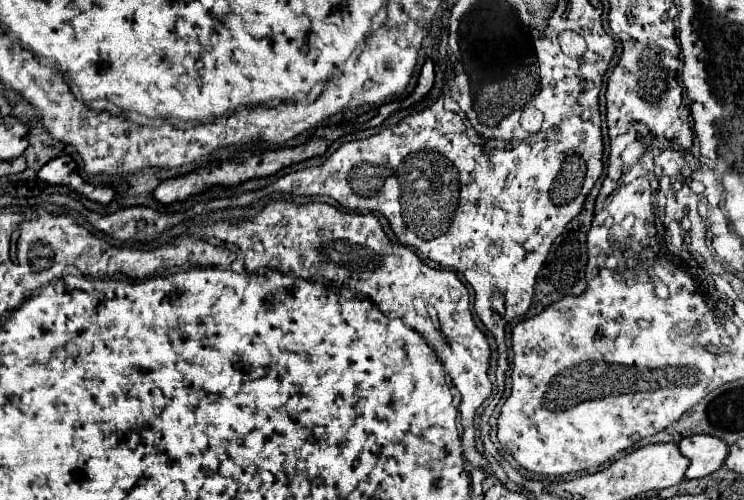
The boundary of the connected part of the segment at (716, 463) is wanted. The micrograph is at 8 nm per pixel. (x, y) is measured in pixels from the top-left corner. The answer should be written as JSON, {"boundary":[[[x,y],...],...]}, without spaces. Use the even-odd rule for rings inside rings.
{"boundary":[[[695,434],[681,440],[679,450],[691,460],[685,478],[703,478],[719,470],[727,458],[727,442],[709,434]]]}

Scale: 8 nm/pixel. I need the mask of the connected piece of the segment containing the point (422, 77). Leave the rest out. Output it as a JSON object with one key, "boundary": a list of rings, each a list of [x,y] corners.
{"boundary":[[[427,58],[425,64],[423,64],[423,68],[421,68],[421,74],[417,78],[415,92],[421,94],[421,96],[425,96],[431,90],[431,86],[433,86],[433,62],[431,62],[431,58]]]}

